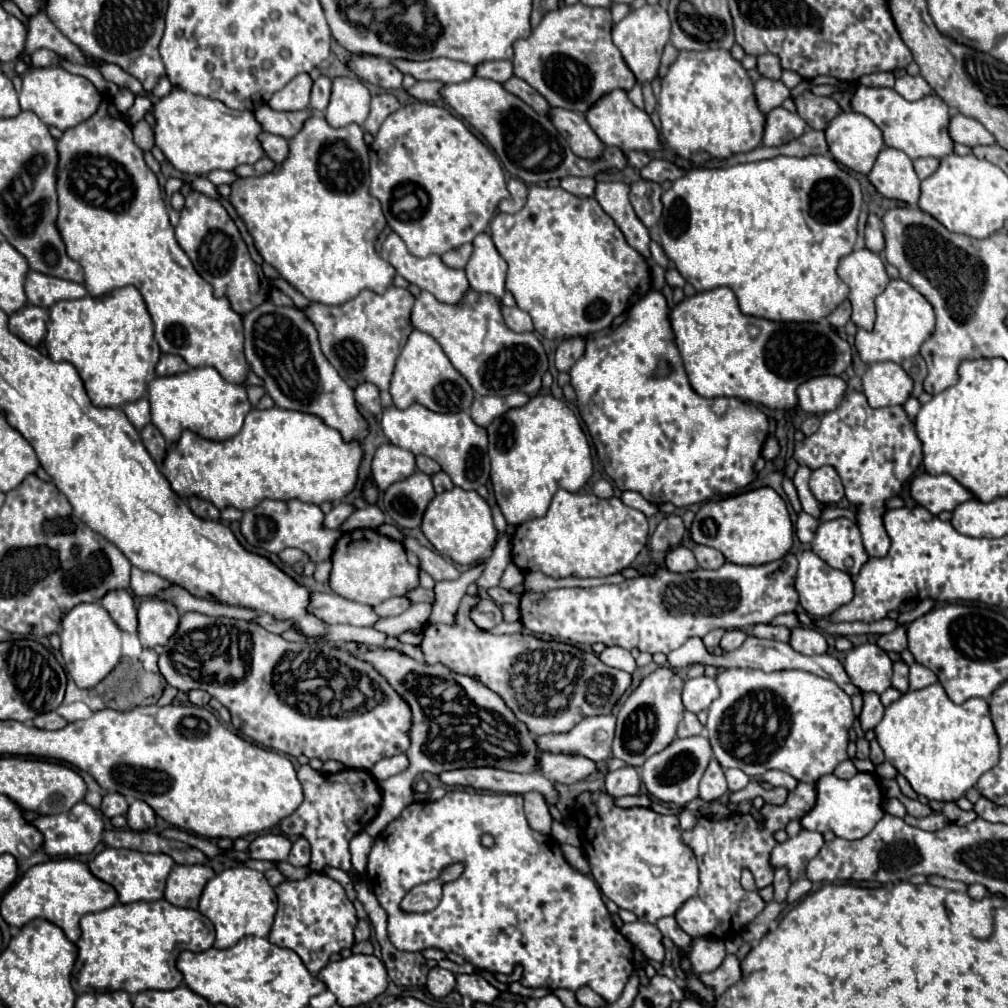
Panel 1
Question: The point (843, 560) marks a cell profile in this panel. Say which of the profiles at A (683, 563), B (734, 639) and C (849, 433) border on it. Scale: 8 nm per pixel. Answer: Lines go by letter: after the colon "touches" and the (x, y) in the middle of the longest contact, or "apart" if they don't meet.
A: apart
B: apart
C: touches (862, 540)

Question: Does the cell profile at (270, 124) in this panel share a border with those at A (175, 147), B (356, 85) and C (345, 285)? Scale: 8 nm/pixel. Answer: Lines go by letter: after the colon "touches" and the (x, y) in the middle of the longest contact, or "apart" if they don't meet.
A: touches (256, 120)
B: apart
C: touches (301, 126)

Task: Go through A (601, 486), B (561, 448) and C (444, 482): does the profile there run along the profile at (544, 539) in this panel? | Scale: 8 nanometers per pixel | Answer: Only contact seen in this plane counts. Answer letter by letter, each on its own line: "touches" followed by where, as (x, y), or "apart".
A: touches (601, 497)
B: touches (549, 504)
C: apart

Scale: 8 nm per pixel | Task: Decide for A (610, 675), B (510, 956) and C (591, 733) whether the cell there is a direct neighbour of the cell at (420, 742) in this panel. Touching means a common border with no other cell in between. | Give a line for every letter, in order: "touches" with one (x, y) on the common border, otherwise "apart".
A: touches (484, 688)
B: touches (395, 818)
C: touches (535, 744)

